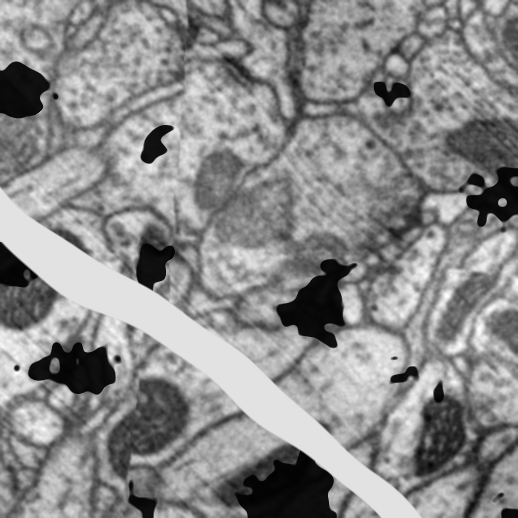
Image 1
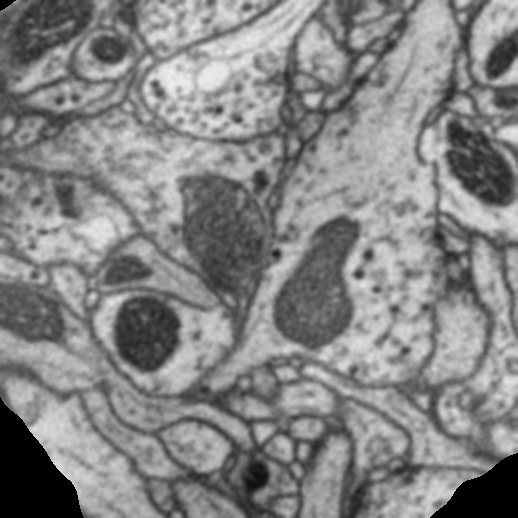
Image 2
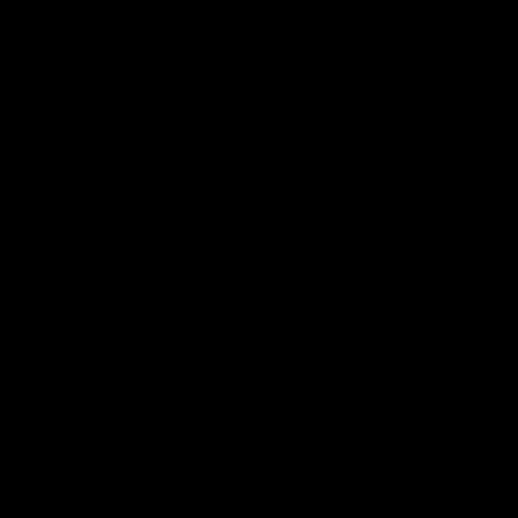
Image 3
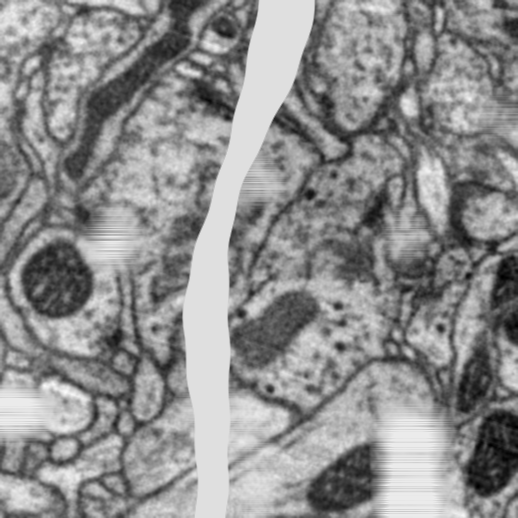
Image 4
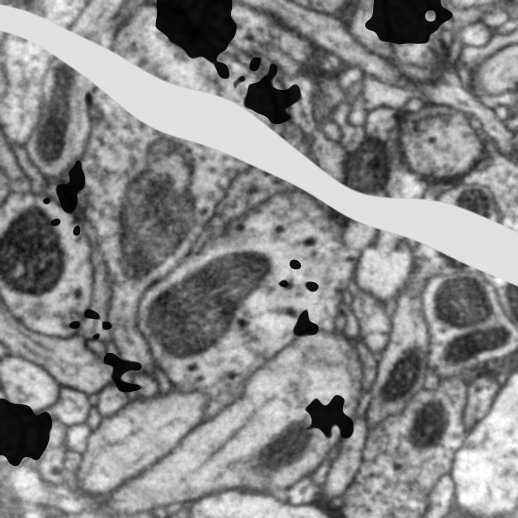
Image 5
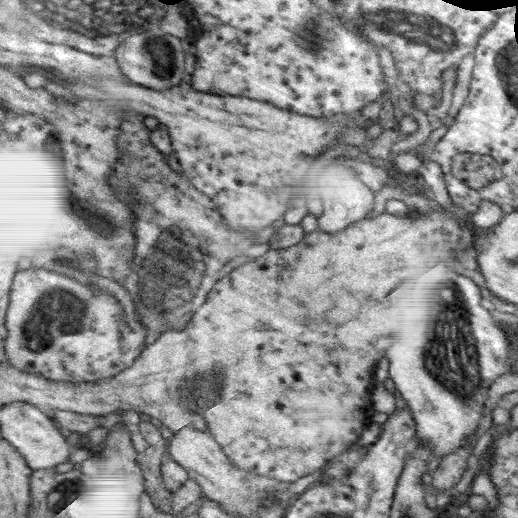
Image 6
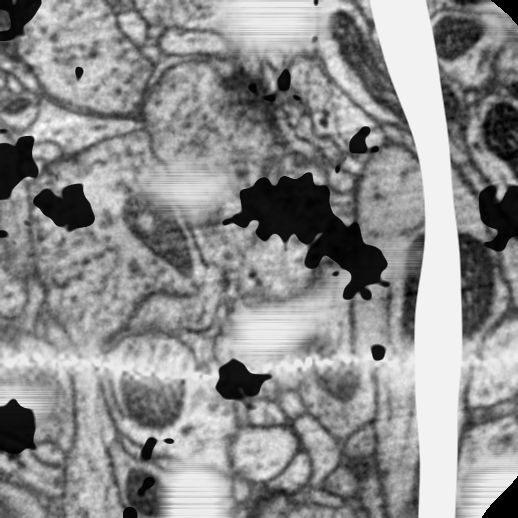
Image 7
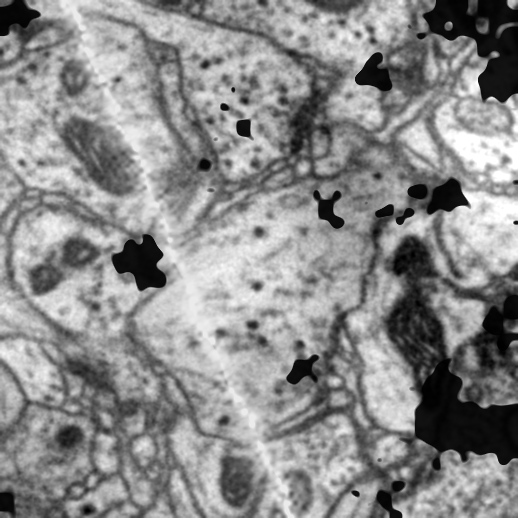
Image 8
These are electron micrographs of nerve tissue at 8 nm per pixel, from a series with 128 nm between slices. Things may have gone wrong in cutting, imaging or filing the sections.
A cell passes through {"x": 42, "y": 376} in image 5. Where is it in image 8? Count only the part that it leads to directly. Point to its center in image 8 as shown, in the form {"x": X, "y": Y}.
{"x": 43, "y": 382}

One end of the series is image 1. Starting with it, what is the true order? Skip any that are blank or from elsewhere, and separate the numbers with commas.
1, 7, 4, 5, 2, 6, 8

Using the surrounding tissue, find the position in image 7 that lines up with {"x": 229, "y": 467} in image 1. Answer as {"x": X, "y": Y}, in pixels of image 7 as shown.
{"x": 399, "y": 305}

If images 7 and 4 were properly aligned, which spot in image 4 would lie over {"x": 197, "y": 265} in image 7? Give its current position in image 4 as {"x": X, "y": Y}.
{"x": 235, "y": 267}

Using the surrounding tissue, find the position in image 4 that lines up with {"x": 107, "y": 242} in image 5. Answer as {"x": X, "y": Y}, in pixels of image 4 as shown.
{"x": 136, "y": 264}

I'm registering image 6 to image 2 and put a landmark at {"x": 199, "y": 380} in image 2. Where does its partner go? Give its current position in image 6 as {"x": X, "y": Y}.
{"x": 72, "y": 388}

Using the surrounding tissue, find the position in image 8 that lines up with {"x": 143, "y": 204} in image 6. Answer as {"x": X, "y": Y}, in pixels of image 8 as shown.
{"x": 146, "y": 133}

